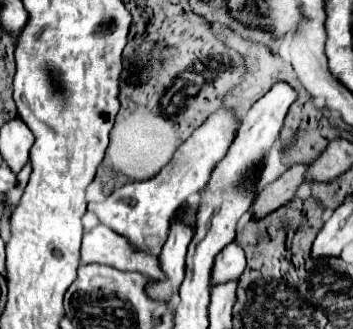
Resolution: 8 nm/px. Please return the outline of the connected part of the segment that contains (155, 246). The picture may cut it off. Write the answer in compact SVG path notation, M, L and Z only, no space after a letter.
M219 109L209 119L193 131L193 135L181 145L181 149L175 151L173 159L151 179L137 181L123 185L121 189L115 189L105 203L89 205L93 213L99 217L99 221L107 227L111 227L115 233L127 237L131 245L145 249L153 255L159 255L165 243L165 237L169 233L169 221L177 209L177 205L195 199L195 195L207 185L209 175L213 171L213 165L217 165L239 127L239 121L233 117L229 109Z

